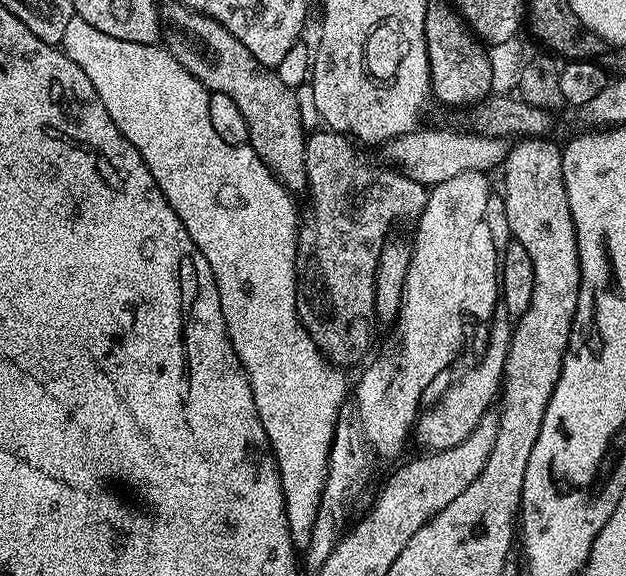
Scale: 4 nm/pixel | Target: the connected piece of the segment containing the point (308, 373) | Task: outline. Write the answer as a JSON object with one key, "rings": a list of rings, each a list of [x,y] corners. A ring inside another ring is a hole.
{"rings":[[[74,16],[69,19],[69,27],[65,27],[61,48],[69,59],[73,59],[73,63],[77,63],[77,67],[81,67],[81,71],[85,71],[85,75],[89,75],[89,83],[93,83],[101,103],[105,103],[105,111],[109,111],[109,119],[113,119],[113,123],[117,123],[121,135],[125,139],[129,139],[129,143],[133,143],[133,147],[137,147],[137,151],[141,155],[141,159],[145,159],[157,187],[161,187],[169,207],[173,207],[177,219],[181,219],[185,231],[189,231],[189,239],[193,239],[197,251],[201,251],[201,255],[205,255],[205,259],[213,271],[231,346],[235,354],[239,356],[239,362],[242,363],[243,369],[247,372],[247,378],[253,391],[253,399],[257,403],[257,415],[261,419],[261,427],[265,427],[265,435],[271,442],[271,454],[275,457],[279,468],[279,478],[285,499],[285,515],[289,523],[289,535],[293,539],[296,550],[306,550],[309,539],[313,539],[313,527],[321,507],[321,497],[327,478],[327,456],[331,454],[335,426],[341,420],[339,412],[343,409],[343,400],[346,397],[348,400],[349,397],[349,381],[347,385],[346,379],[343,378],[344,370],[328,362],[322,351],[313,343],[311,336],[305,331],[303,324],[299,322],[295,256],[297,255],[301,217],[298,212],[295,214],[296,198],[274,177],[269,171],[269,167],[265,167],[265,163],[259,158],[257,151],[251,149],[250,144],[230,145],[225,143],[225,139],[220,139],[217,136],[217,131],[213,131],[213,122],[209,119],[211,93],[193,75],[189,75],[189,71],[185,71],[185,67],[181,67],[181,63],[177,63],[177,59],[165,47],[160,47],[158,44],[142,45],[141,43],[129,43],[125,39],[113,39],[113,35],[105,35],[105,31],[97,31],[97,27],[89,27],[89,23],[85,23],[85,19]]]}

